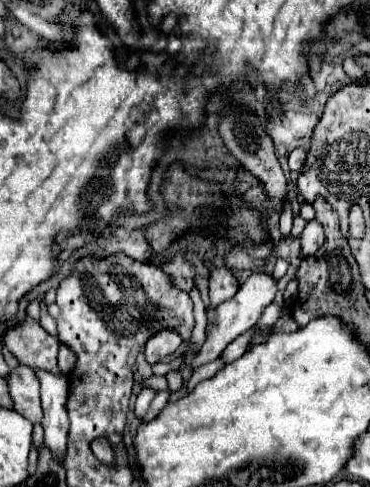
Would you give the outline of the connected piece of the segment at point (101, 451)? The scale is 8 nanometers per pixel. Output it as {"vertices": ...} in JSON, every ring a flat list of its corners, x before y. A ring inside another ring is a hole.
{"vertices":[[95,440,95,442,91,444,91,450,95,452,95,456,97,456,101,462,113,464,113,448,111,448,111,444,109,444,107,440]]}

